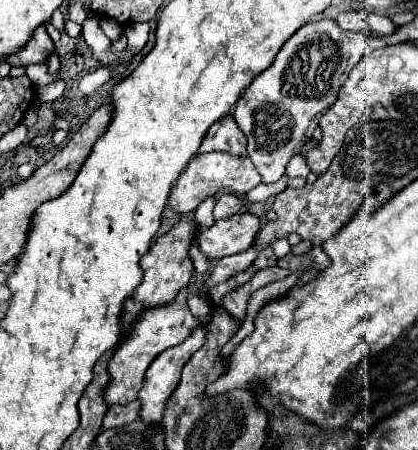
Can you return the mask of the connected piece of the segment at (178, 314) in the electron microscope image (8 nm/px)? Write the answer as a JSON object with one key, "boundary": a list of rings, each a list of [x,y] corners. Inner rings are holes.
{"boundary":[[[184,288],[172,302],[160,306],[160,308],[148,308],[146,312],[140,312],[138,322],[128,330],[124,342],[116,348],[112,360],[108,362],[108,372],[112,376],[112,382],[108,384],[104,398],[106,402],[112,404],[128,404],[132,400],[136,400],[140,388],[142,388],[142,380],[144,380],[144,372],[148,370],[148,366],[152,364],[152,360],[164,352],[166,348],[178,346],[180,342],[184,342],[192,330],[200,324],[192,314],[190,308],[186,304],[186,294],[188,290]]]}

